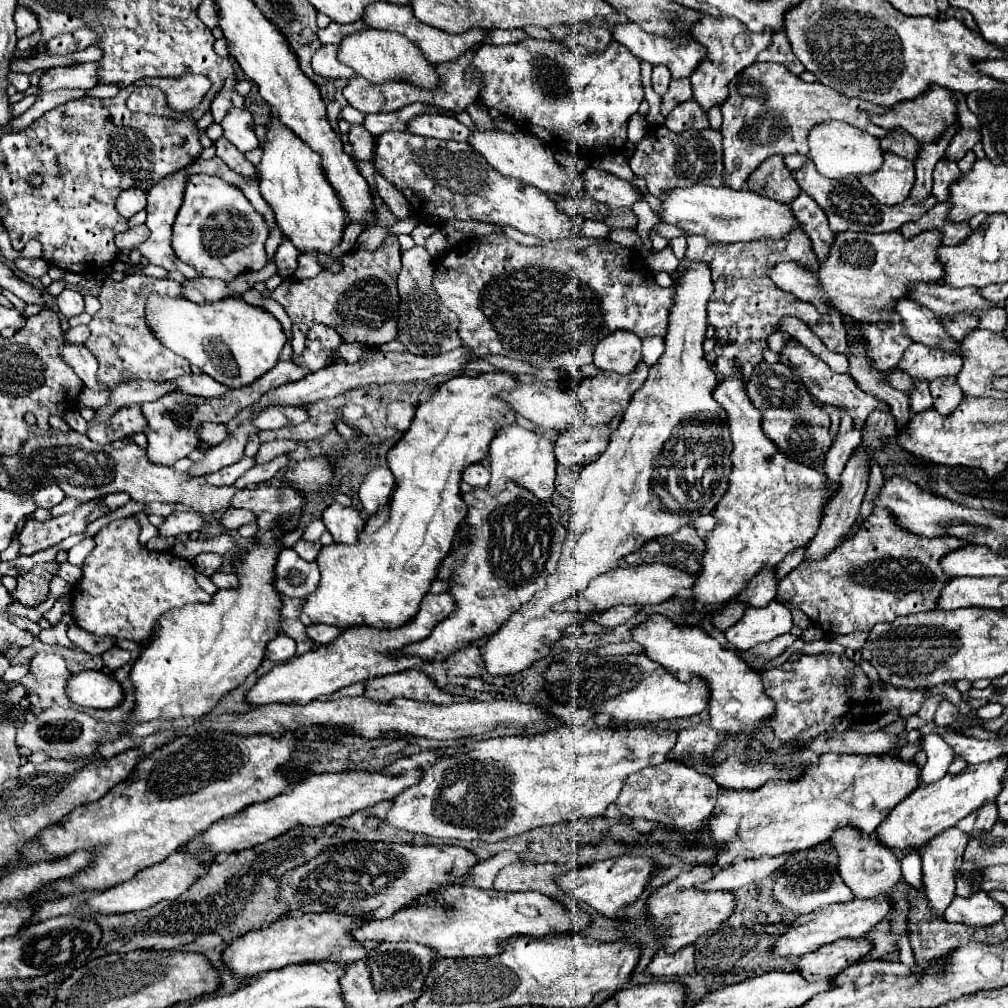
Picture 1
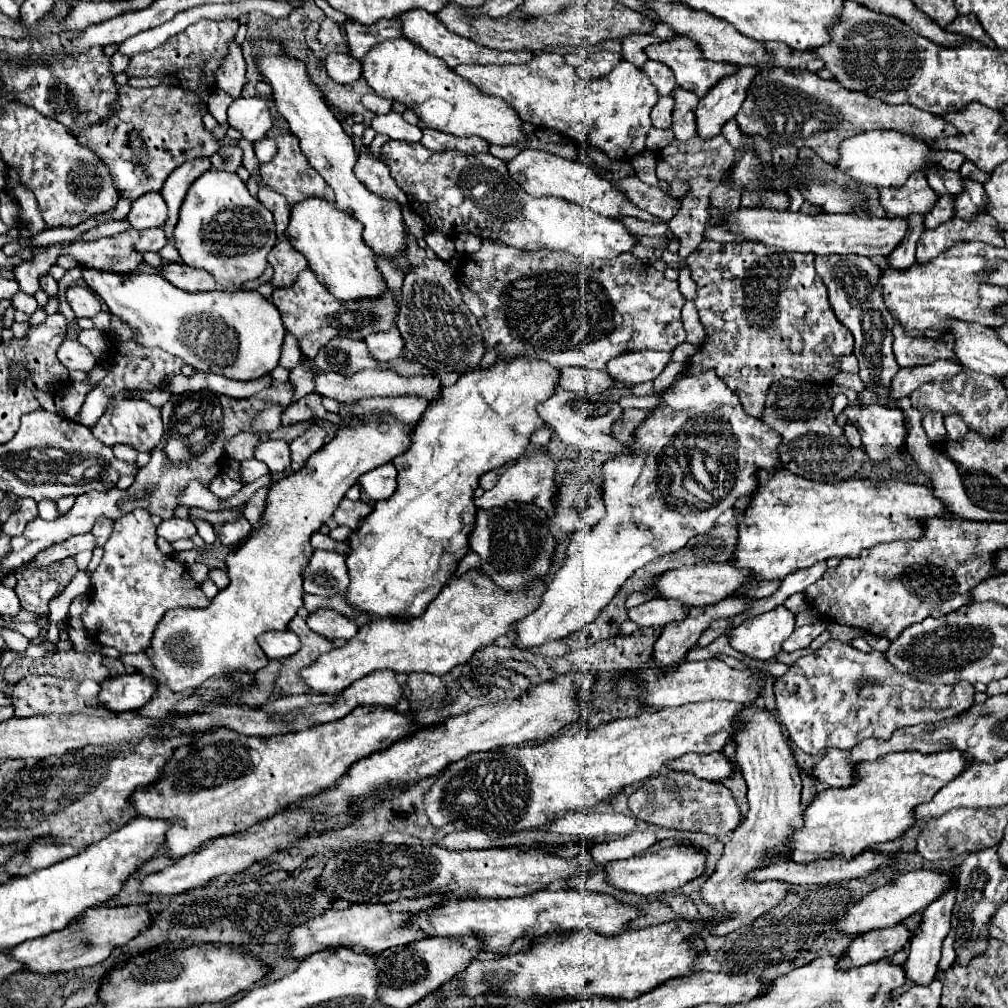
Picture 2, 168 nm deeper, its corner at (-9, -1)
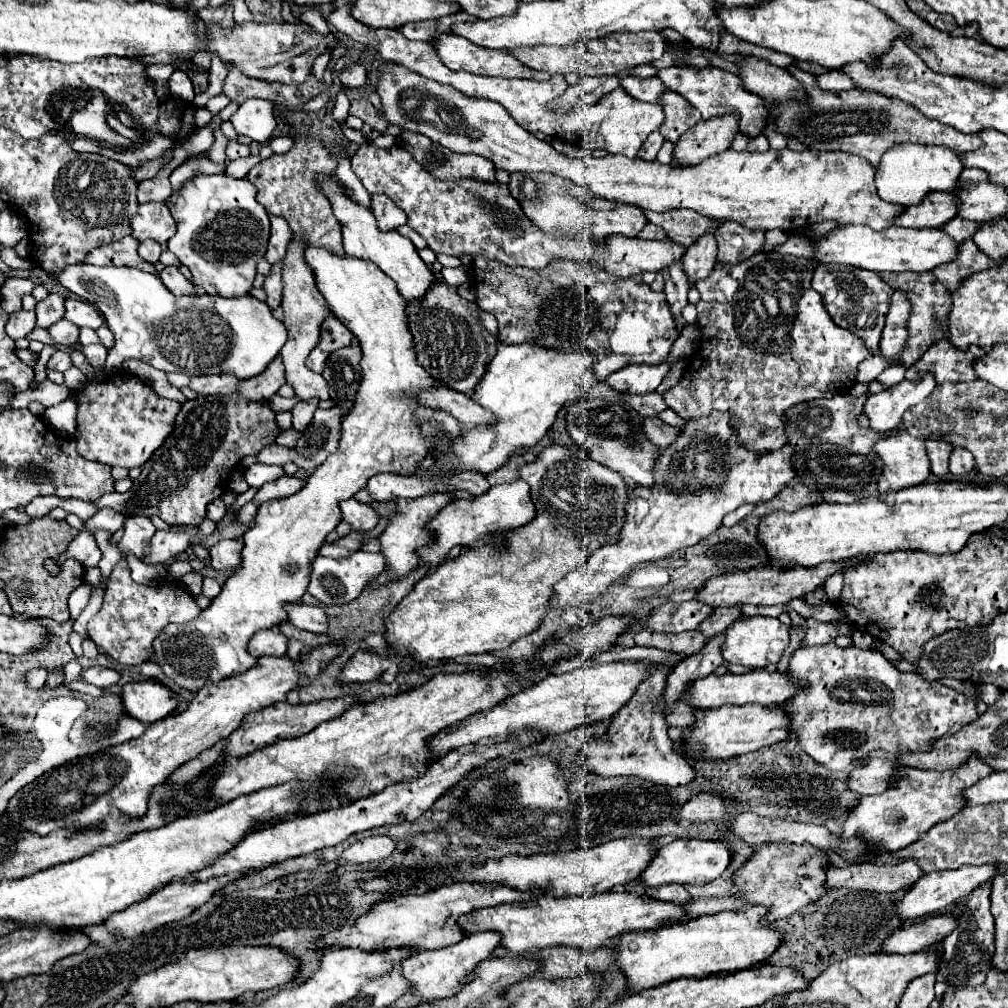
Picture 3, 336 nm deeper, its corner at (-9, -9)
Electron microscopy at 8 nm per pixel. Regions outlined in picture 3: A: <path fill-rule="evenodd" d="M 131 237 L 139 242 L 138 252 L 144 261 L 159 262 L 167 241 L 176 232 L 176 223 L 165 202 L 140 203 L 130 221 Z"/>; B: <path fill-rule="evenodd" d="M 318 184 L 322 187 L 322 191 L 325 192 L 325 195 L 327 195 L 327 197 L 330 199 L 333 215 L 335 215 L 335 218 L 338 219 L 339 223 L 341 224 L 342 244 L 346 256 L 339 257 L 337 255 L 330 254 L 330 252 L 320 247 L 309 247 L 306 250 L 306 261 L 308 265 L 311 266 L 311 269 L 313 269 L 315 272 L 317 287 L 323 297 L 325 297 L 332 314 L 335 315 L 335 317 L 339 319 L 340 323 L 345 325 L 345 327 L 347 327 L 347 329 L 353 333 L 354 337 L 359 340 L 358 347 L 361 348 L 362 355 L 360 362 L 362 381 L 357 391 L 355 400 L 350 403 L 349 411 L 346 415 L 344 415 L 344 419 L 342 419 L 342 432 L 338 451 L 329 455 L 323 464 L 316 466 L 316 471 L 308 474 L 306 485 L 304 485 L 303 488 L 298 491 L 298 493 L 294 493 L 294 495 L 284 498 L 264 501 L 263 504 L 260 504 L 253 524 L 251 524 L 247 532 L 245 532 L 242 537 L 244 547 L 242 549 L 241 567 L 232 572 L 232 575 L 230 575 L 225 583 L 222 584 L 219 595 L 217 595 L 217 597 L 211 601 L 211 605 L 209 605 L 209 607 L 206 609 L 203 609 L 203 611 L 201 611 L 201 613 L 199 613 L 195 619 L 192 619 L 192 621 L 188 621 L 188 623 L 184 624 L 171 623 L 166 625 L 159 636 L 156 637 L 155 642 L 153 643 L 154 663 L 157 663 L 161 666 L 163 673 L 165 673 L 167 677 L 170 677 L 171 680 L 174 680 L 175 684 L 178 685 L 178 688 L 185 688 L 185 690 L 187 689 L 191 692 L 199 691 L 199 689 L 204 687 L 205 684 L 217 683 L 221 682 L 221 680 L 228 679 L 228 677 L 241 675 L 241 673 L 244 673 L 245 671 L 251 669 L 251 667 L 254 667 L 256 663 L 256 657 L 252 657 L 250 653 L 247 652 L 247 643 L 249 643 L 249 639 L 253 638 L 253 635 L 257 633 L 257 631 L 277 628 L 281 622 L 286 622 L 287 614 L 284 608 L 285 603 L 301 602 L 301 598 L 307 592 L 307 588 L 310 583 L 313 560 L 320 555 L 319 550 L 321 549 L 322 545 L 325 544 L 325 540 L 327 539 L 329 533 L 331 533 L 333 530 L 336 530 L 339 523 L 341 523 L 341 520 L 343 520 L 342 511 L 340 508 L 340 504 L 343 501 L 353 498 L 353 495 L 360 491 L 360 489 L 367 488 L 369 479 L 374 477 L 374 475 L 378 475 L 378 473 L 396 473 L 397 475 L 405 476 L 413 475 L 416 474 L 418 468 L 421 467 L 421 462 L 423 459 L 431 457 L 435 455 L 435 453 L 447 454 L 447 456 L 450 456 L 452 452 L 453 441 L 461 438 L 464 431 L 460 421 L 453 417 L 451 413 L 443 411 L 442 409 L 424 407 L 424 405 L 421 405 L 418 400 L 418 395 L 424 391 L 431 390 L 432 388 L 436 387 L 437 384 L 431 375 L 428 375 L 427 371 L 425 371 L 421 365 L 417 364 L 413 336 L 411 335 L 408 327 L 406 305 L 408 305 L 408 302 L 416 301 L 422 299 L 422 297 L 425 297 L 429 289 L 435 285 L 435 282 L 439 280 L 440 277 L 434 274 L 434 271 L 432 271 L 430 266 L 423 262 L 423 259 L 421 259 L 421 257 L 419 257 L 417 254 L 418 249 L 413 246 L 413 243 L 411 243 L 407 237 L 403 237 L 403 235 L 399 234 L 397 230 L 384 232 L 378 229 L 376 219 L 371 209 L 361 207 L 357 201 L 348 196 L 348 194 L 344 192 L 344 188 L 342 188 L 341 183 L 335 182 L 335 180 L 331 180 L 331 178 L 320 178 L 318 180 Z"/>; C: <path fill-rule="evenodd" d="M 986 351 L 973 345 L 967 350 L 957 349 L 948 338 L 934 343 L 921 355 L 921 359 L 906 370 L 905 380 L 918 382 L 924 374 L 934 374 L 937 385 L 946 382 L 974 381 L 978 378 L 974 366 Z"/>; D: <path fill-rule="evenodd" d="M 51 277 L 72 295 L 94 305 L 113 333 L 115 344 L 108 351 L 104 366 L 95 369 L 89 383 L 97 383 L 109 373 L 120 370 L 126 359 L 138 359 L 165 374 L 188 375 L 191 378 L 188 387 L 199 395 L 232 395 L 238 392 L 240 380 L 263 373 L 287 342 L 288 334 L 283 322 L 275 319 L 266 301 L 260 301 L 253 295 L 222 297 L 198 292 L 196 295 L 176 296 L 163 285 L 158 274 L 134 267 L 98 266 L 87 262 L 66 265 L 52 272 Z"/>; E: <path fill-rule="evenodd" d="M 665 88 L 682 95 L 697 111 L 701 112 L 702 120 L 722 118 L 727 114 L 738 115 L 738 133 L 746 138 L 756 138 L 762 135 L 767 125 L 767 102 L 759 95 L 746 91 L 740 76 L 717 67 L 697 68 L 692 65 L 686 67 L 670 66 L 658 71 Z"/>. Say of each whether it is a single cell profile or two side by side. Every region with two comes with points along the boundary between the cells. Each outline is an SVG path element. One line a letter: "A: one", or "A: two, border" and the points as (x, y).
A: two, border (139, 242), (152, 239), (164, 247)
B: two, border (346, 256), (362, 258), (380, 268), (395, 283), (396, 289), (407, 302)
C: one
D: two, border (191, 378), (194, 375), (229, 373), (239, 380)
E: one

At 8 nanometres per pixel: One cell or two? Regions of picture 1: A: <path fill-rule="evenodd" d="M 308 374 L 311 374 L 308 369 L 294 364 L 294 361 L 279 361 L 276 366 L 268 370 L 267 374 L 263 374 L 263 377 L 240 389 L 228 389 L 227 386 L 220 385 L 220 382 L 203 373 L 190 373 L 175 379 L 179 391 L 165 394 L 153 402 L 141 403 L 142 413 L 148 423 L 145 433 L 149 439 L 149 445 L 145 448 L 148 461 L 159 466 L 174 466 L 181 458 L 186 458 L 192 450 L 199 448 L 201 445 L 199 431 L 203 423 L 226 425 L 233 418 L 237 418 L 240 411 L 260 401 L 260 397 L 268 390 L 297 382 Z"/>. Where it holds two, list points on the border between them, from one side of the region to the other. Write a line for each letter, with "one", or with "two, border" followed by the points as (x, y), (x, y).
A: two, border (229, 389), (220, 397), (203, 397), (199, 394), (179, 391)

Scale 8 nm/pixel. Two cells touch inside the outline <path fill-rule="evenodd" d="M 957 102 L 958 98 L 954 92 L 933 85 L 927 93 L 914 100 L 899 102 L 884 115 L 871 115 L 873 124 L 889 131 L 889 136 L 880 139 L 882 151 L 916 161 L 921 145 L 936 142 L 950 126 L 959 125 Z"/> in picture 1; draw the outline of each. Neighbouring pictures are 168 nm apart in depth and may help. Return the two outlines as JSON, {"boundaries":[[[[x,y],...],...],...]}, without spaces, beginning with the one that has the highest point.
{"boundaries":[[[[933,85],[930,86],[927,93],[914,100],[899,102],[884,115],[871,115],[871,121],[876,126],[886,129],[886,131],[902,130],[923,145],[924,143],[936,142],[950,126],[959,125],[957,102],[958,98],[954,92]]],[[[902,130],[889,131],[889,136],[880,139],[882,151],[896,154],[907,160],[916,161],[919,156],[921,144],[910,134]]]]}

